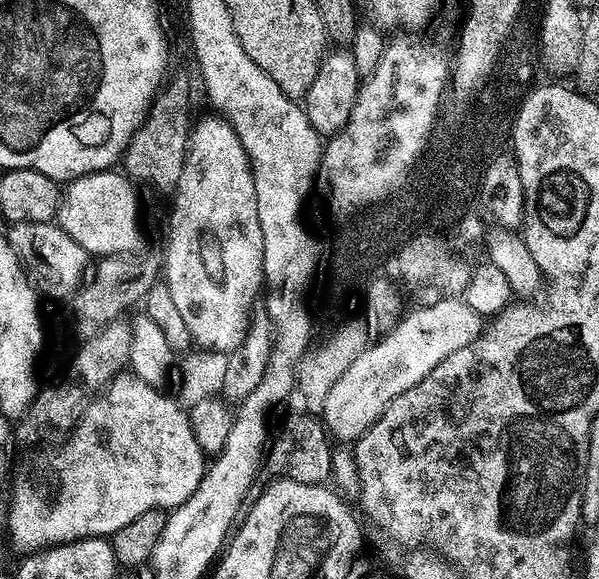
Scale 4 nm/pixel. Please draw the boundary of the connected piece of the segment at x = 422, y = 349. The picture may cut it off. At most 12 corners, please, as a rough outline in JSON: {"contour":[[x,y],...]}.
{"contour":[[460,297],[420,305],[322,398],[349,443],[482,332]]}

